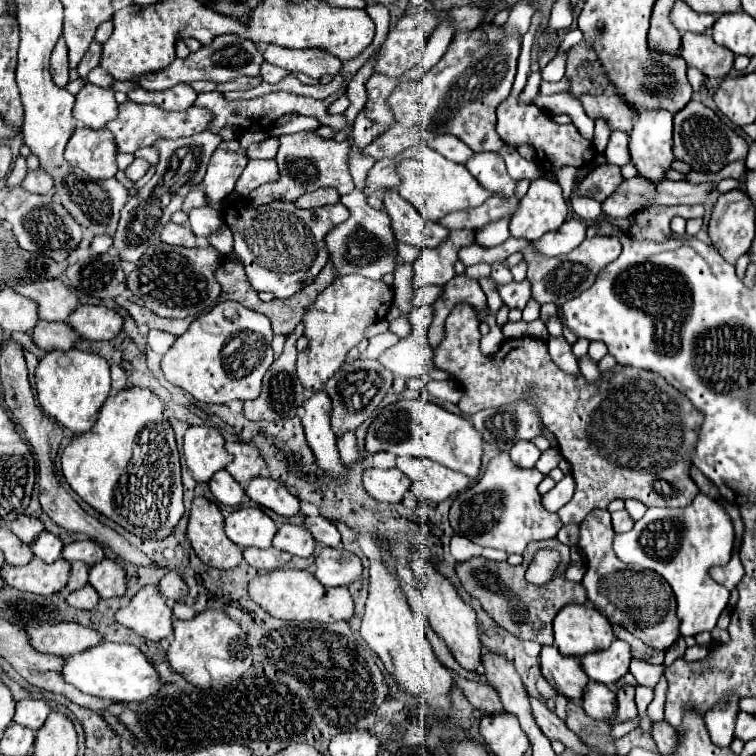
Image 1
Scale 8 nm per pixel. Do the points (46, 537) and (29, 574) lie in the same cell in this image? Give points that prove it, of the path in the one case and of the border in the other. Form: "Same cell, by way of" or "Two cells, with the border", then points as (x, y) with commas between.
Two cells, with the border (34, 557), (41, 558), (41, 560), (43, 560), (43, 562), (46, 562), (47, 564), (52, 564), (53, 562), (56, 562), (59, 558), (62, 557)

